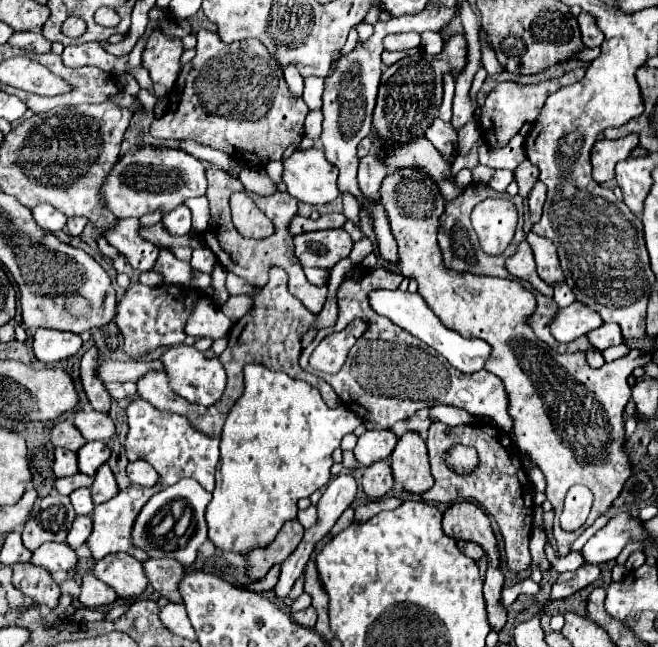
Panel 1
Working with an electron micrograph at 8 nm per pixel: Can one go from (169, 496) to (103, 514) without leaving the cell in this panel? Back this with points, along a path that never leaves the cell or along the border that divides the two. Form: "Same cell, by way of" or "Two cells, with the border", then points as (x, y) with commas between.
Two cells, with the border (148, 558), (146, 551), (141, 547), (136, 547), (131, 542), (131, 530), (134, 528), (139, 512), (146, 506), (151, 496), (161, 491), (163, 486)

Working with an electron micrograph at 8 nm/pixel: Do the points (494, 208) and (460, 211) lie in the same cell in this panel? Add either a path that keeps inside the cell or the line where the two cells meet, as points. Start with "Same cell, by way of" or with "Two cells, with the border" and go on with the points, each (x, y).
Two cells, with the border (504, 253), (495, 257), (494, 255), (487, 255), (481, 249), (477, 233), (471, 224), (471, 212), (478, 203), (484, 202), (489, 198), (509, 200)

